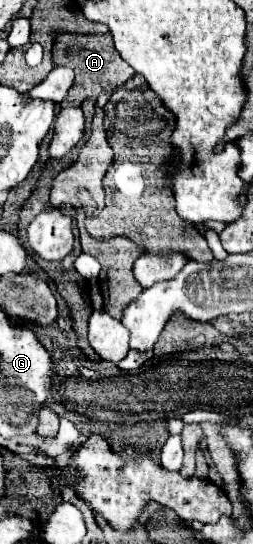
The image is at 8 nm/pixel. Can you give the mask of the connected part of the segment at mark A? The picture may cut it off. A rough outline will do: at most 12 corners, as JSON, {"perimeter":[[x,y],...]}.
{"perimeter":[[61,33],[53,63],[75,79],[61,107],[113,93],[135,71],[113,37]]}

